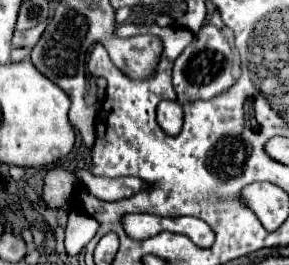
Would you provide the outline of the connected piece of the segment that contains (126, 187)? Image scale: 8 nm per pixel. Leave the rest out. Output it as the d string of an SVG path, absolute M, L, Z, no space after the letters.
M87 170L77 172L77 178L89 188L93 196L99 196L101 200L123 200L143 188L139 178L97 178L89 176Z

